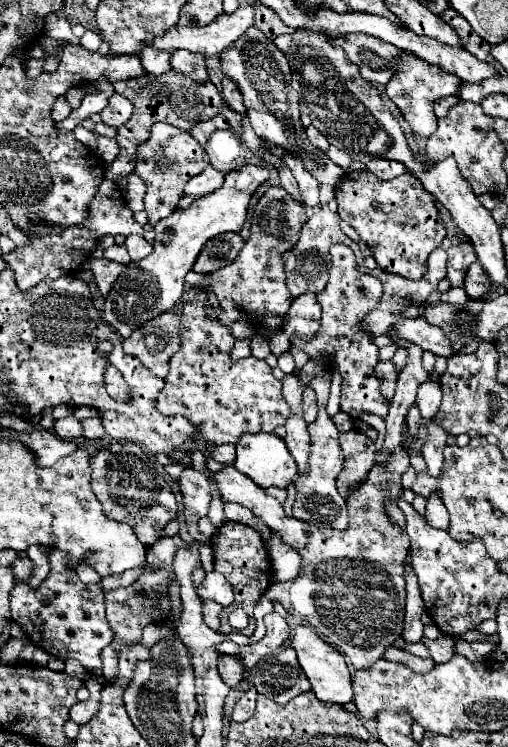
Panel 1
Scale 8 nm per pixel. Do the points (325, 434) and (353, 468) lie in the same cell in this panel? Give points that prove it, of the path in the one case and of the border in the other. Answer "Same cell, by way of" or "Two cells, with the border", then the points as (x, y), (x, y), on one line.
Two cells, with the border (339, 433), (339, 443), (343, 450), (344, 463), (341, 472), (336, 478), (336, 488), (338, 494), (346, 499)

